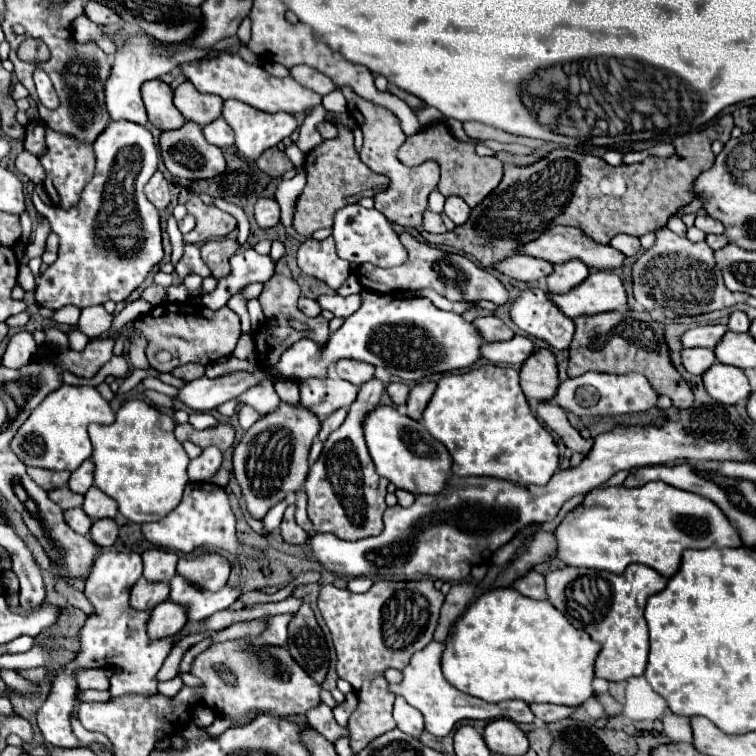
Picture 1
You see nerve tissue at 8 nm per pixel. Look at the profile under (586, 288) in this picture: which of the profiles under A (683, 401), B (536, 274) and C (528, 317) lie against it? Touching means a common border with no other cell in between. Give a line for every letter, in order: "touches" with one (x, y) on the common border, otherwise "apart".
A: touches (601, 313)
B: apart
C: touches (558, 308)

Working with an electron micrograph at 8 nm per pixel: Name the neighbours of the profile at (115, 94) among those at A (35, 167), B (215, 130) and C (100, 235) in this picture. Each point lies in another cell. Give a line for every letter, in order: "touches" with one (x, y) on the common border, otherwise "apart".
A: apart
B: apart
C: touches (127, 120)

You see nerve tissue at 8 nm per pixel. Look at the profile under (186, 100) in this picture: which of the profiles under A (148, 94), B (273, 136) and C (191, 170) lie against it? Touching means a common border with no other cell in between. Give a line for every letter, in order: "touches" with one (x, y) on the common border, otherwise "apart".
A: touches (176, 107)
B: touches (221, 108)
C: touches (195, 122)

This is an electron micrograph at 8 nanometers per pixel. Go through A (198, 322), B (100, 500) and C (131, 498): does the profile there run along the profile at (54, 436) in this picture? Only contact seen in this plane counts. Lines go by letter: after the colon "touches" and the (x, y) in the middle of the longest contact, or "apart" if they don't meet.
A: apart
B: apart
C: touches (100, 425)

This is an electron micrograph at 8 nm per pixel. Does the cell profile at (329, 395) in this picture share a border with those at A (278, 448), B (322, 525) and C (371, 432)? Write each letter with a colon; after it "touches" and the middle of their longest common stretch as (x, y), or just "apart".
A: touches (310, 411)
B: touches (354, 398)
C: apart

